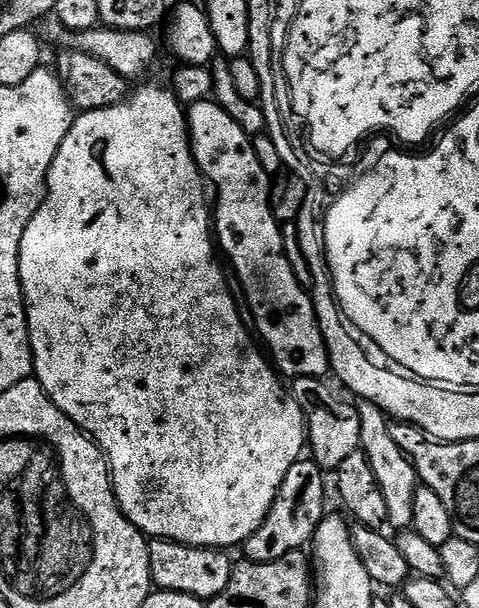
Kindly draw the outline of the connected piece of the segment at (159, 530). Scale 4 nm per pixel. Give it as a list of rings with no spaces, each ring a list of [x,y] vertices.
[[[143,85],[136,93],[134,90],[119,105],[105,107],[101,110],[80,112],[72,120],[71,130],[65,135],[65,139],[47,172],[45,196],[39,202],[39,209],[33,215],[33,219],[25,227],[25,235],[21,239],[21,247],[19,248],[19,278],[23,288],[23,303],[27,307],[27,330],[31,340],[34,380],[41,383],[41,387],[49,395],[52,403],[103,450],[103,456],[107,459],[107,468],[111,470],[111,486],[115,489],[115,497],[119,500],[119,508],[123,510],[123,514],[148,538],[160,541],[176,541],[182,545],[192,545],[198,549],[231,551],[234,545],[235,548],[244,545],[253,535],[253,531],[257,531],[257,527],[261,527],[261,523],[265,523],[273,503],[277,499],[277,491],[281,491],[281,483],[285,483],[285,475],[289,475],[289,467],[293,467],[293,463],[297,463],[304,456],[309,445],[307,440],[307,418],[303,408],[296,403],[285,385],[282,385],[284,382],[281,380],[280,374],[273,368],[272,362],[261,352],[256,338],[245,329],[245,323],[241,321],[241,316],[238,314],[234,297],[227,285],[225,269],[219,266],[220,258],[217,256],[217,241],[213,236],[213,209],[209,204],[209,189],[205,184],[205,178],[199,169],[199,164],[195,162],[195,157],[191,154],[191,136],[187,133],[185,106],[168,86],[167,89],[163,85]]]

